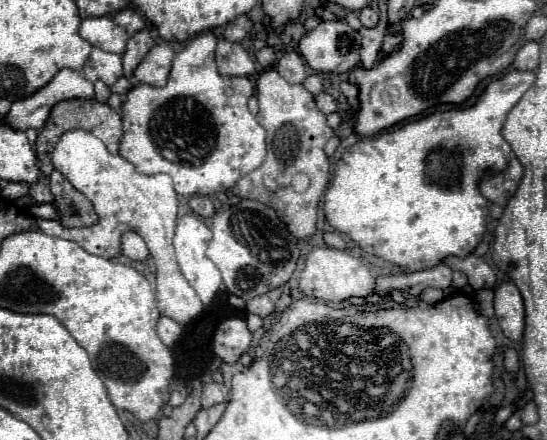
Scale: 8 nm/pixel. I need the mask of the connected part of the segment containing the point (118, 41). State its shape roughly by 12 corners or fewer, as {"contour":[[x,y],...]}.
{"contour":[[86,17],[80,37],[122,53],[128,33],[110,17]]}

